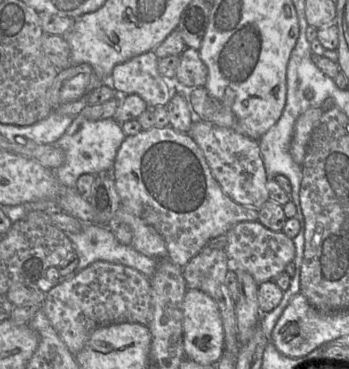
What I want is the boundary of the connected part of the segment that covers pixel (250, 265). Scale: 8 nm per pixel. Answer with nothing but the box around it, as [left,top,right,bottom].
[224,221,296,285]

